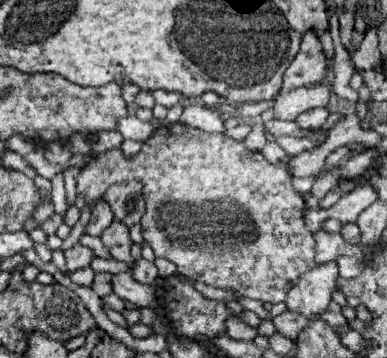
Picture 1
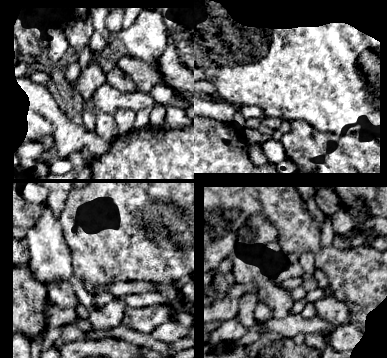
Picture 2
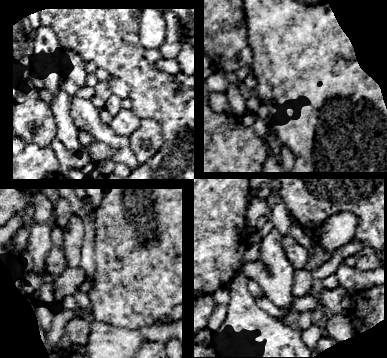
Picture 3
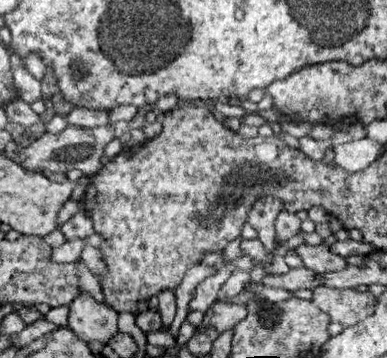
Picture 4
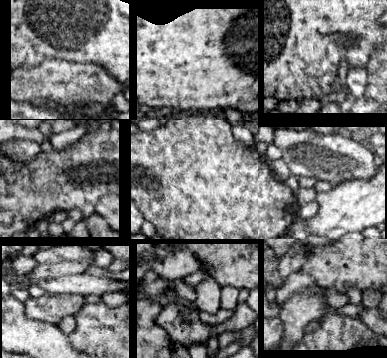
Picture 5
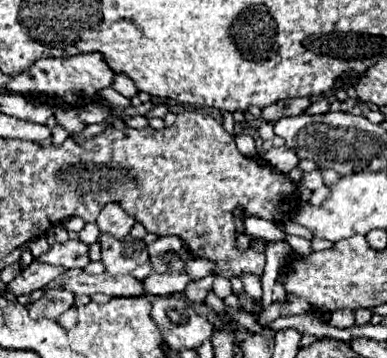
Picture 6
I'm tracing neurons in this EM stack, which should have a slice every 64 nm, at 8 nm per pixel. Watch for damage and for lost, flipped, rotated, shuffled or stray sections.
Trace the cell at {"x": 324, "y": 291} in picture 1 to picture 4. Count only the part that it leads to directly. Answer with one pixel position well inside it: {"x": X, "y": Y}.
{"x": 88, "y": 320}

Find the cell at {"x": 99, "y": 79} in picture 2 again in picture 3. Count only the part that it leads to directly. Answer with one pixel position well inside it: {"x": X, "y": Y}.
{"x": 303, "y": 281}

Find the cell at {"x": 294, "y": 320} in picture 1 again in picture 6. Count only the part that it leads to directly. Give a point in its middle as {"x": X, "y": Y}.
{"x": 257, "y": 351}

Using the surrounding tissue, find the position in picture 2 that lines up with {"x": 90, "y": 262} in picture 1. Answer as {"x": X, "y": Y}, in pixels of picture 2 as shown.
{"x": 264, "y": 300}

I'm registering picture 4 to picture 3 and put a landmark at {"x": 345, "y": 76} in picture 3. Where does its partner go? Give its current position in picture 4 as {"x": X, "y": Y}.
{"x": 218, "y": 11}

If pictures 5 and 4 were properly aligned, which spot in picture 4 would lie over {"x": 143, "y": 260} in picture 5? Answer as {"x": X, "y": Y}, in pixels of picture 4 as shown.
{"x": 257, "y": 256}

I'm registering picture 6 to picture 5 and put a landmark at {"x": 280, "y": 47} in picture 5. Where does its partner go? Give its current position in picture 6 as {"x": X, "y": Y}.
{"x": 272, "y": 56}

